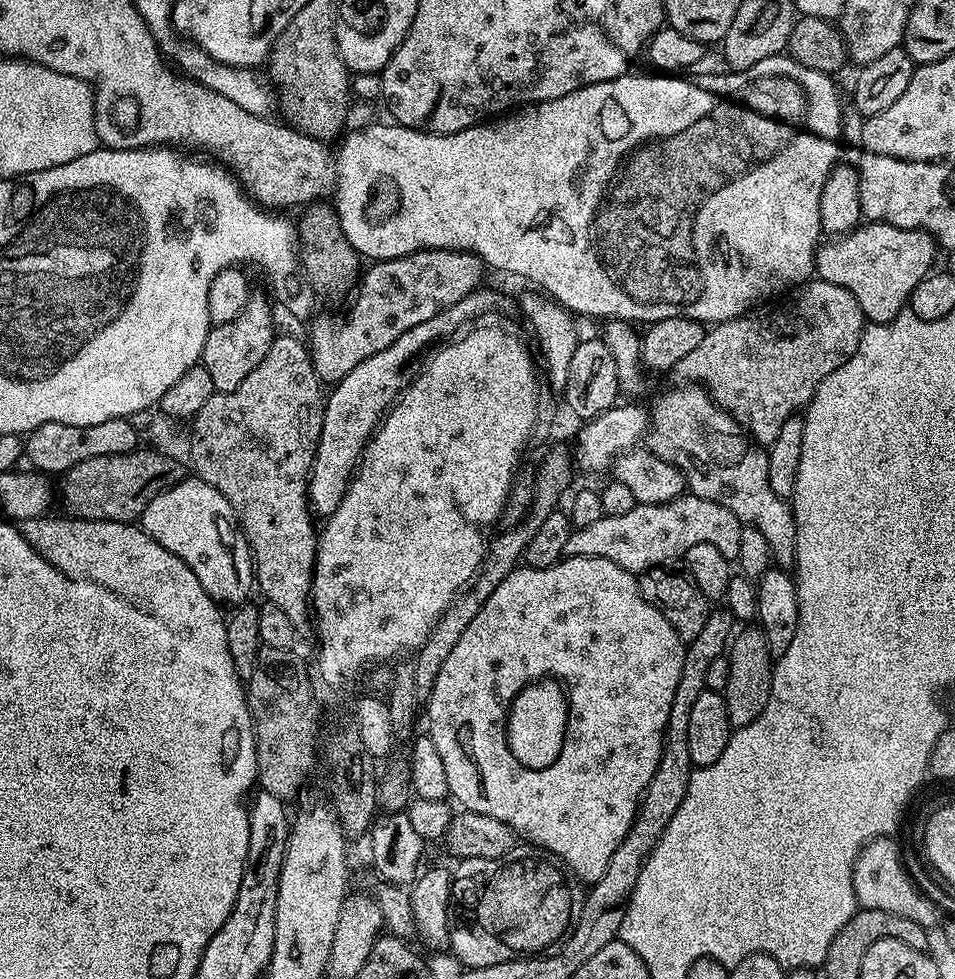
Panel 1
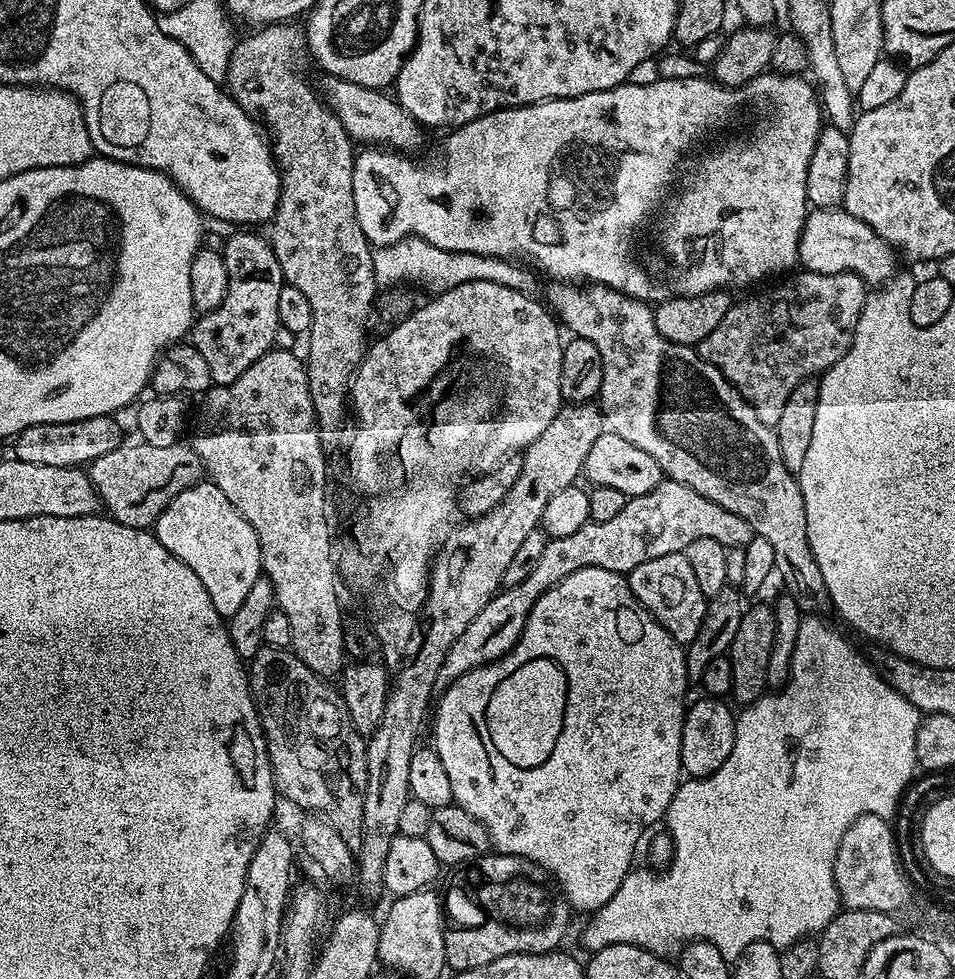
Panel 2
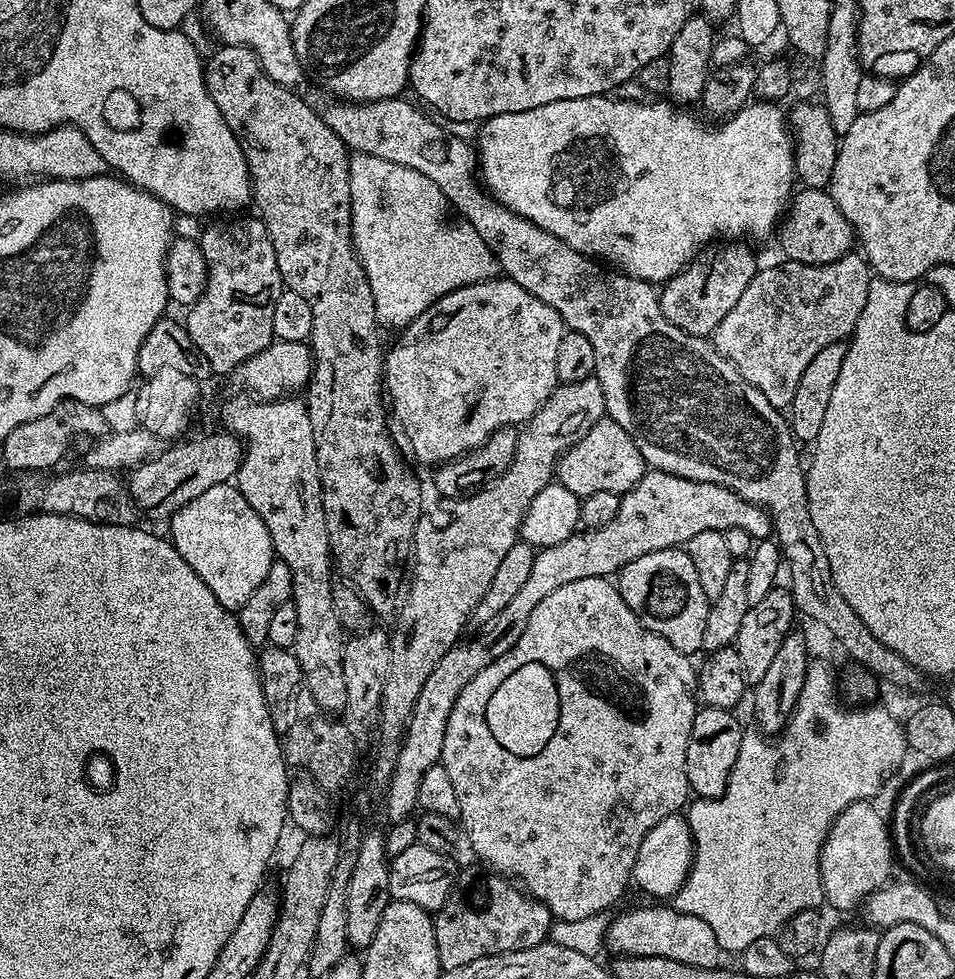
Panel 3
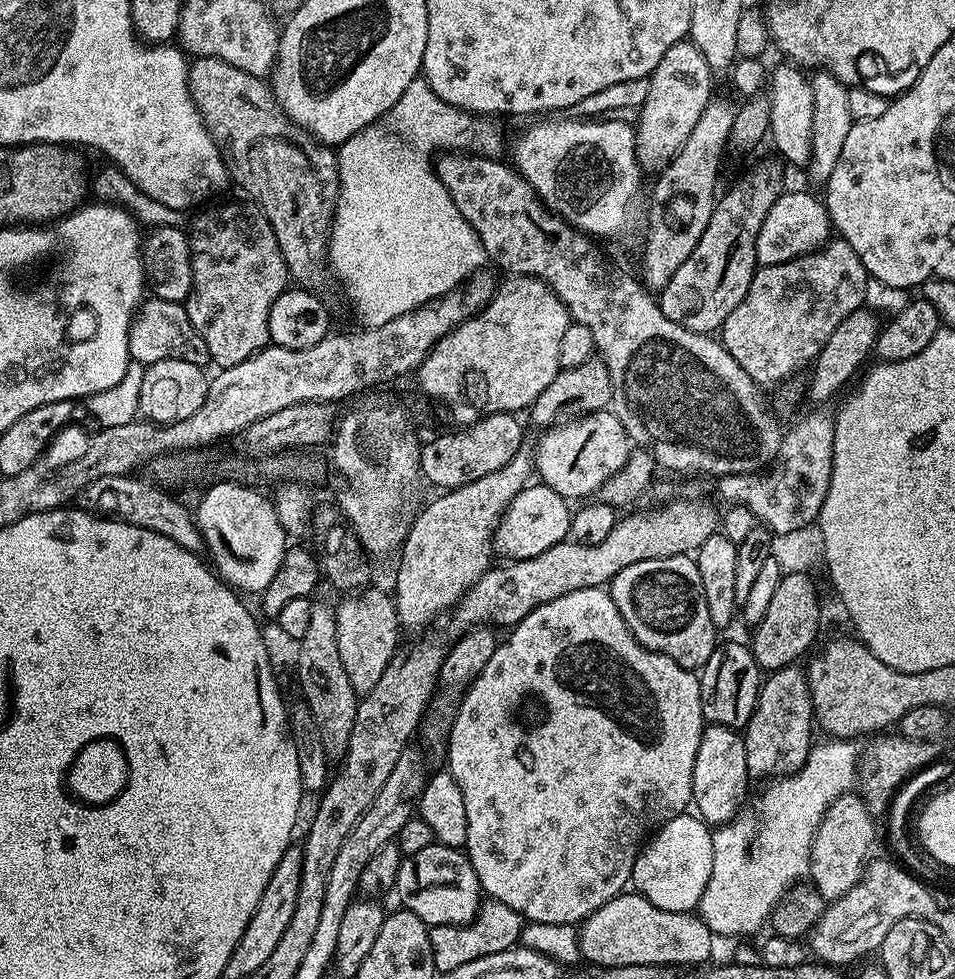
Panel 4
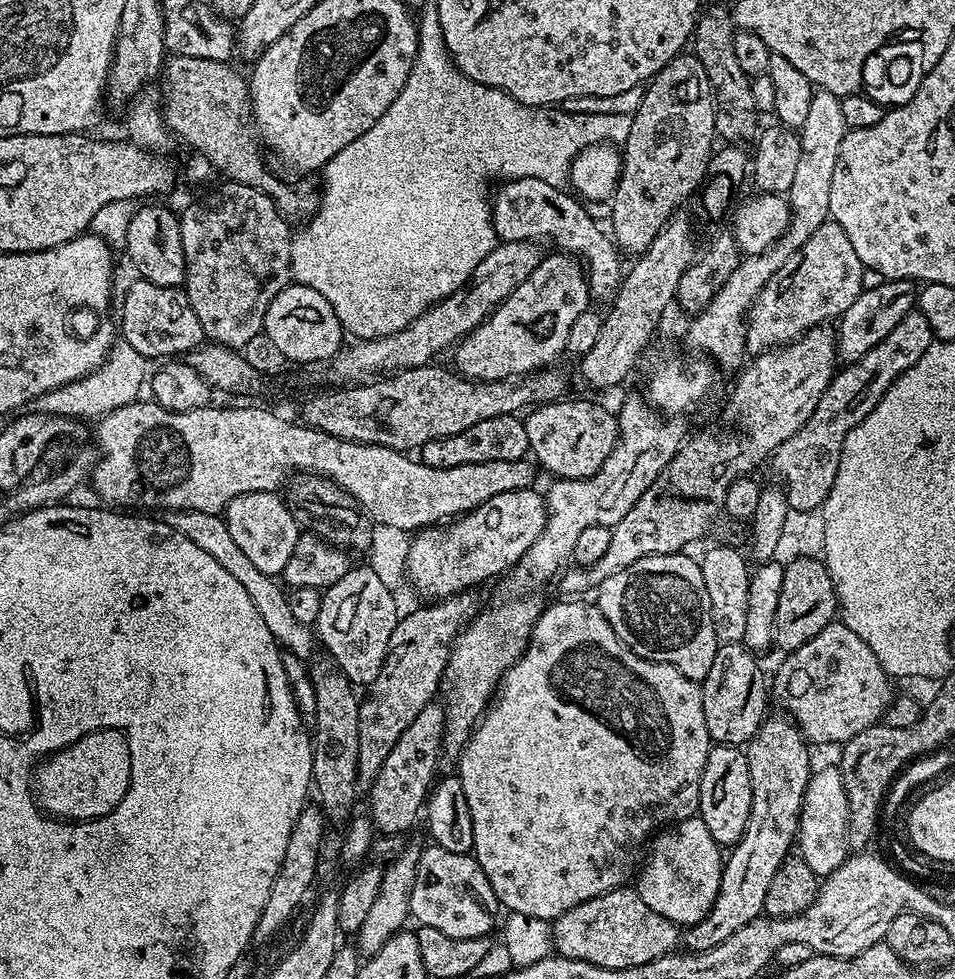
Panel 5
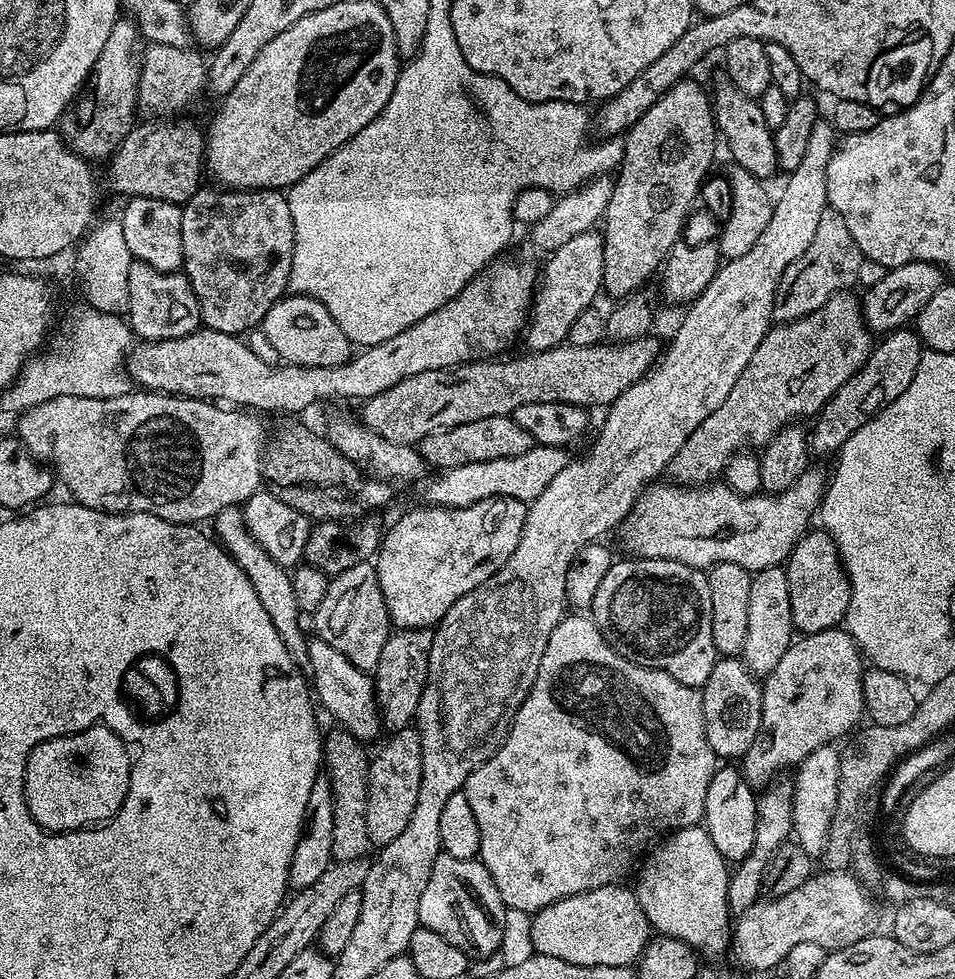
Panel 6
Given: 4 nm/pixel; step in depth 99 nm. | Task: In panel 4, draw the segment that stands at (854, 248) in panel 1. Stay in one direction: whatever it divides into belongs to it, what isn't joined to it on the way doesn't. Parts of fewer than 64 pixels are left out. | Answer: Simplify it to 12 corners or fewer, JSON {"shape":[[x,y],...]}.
{"shape":[[785,190],[770,206],[756,263],[816,252],[832,231],[819,195]]}

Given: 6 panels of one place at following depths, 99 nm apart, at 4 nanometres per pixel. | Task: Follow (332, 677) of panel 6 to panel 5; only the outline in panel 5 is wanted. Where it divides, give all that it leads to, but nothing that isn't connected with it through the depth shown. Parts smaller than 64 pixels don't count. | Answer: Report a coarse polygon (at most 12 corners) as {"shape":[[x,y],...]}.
{"shape":[[168,512],[166,523],[242,582],[285,653],[313,659],[318,637],[294,622],[285,589],[230,538],[223,515]]}

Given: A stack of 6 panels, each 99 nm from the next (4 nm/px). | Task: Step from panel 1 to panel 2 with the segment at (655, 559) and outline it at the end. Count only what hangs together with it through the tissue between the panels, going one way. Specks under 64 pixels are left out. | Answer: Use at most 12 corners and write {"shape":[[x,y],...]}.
{"shape":[[661,479],[622,514],[551,537],[450,646],[437,689],[514,645],[546,590],[627,574],[698,538],[744,548],[746,518]]}

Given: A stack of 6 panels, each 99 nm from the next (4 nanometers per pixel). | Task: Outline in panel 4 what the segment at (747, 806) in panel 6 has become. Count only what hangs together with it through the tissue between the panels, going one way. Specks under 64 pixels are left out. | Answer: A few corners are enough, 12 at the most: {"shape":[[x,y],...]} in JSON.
{"shape":[[708,724],[694,762],[692,804],[709,826],[745,807],[744,737]]}

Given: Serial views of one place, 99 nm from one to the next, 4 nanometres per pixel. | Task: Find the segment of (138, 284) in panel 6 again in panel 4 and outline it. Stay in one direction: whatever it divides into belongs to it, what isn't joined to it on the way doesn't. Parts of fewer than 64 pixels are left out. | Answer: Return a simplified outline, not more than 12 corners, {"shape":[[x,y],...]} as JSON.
{"shape":[[148,298],[132,318],[137,364],[209,363],[206,342],[178,302]]}

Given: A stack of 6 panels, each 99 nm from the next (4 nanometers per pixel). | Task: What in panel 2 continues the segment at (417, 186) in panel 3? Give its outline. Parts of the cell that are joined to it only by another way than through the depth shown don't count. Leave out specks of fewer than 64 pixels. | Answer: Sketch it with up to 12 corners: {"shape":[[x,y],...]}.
{"shape":[[418,236],[376,248],[380,286],[416,284],[439,294],[498,282],[537,295],[511,259],[438,250]]}

